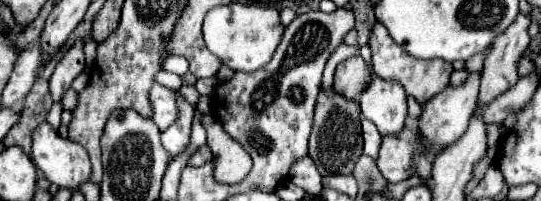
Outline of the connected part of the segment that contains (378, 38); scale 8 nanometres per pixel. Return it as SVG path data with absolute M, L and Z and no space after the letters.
M376 22L372 26L368 46L372 50L372 68L374 68L374 72L380 78L394 78L394 80L402 82L406 94L414 96L414 100L418 104L426 104L432 96L436 96L438 92L442 92L450 84L450 74L454 72L450 62L440 60L440 58L438 60L418 60L418 58L410 58L408 54L402 54L402 50L398 50L398 46L394 46L394 40L390 38L386 26L382 26L380 22Z

